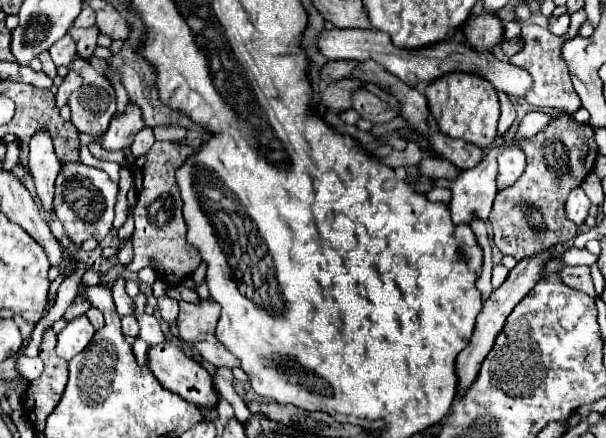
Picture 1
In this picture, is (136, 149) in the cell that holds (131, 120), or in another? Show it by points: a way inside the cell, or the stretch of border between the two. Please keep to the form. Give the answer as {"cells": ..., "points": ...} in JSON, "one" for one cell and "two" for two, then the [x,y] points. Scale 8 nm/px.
{"cells":"two","points":[[130,146],[131,143],[133,143],[133,141],[135,140],[135,135],[137,135],[137,133],[141,131],[141,129],[144,129],[145,126]]}

